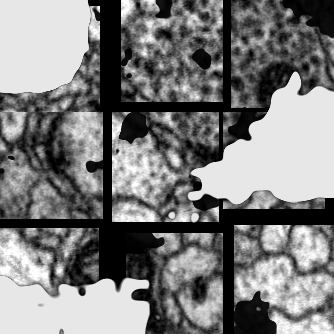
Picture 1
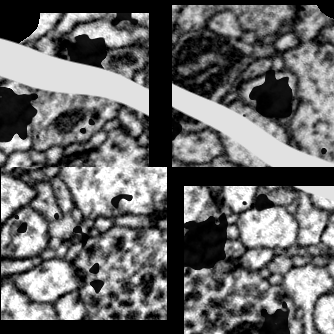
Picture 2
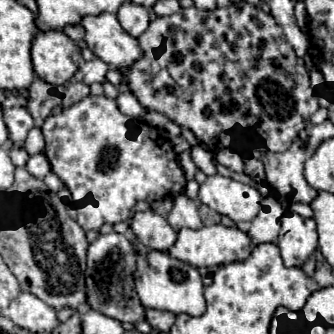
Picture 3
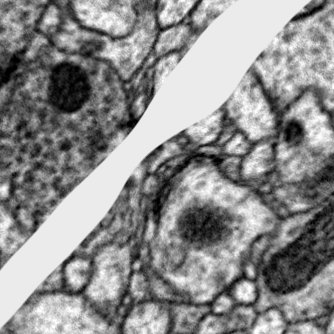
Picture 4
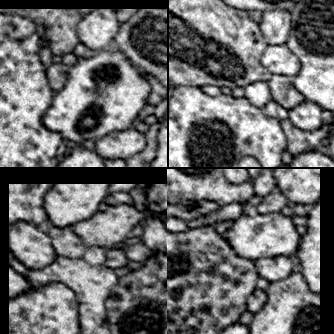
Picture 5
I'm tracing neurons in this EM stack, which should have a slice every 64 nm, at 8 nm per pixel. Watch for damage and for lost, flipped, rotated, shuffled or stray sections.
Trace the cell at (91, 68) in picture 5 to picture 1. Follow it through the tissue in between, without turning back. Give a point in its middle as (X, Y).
(205, 304)

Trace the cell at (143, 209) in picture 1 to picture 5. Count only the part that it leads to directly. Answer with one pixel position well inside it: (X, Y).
(120, 144)

